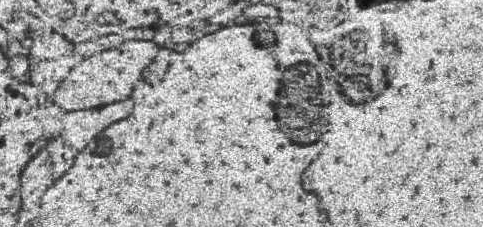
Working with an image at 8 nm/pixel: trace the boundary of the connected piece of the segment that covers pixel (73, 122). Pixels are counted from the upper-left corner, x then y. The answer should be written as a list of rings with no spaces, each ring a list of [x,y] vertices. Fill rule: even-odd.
[[[133,101],[111,103],[105,107],[77,111],[77,113],[65,113],[61,121],[63,125],[61,141],[75,153],[81,153],[91,135],[101,135],[101,131],[105,131],[107,125],[127,119],[131,111],[133,111]]]

